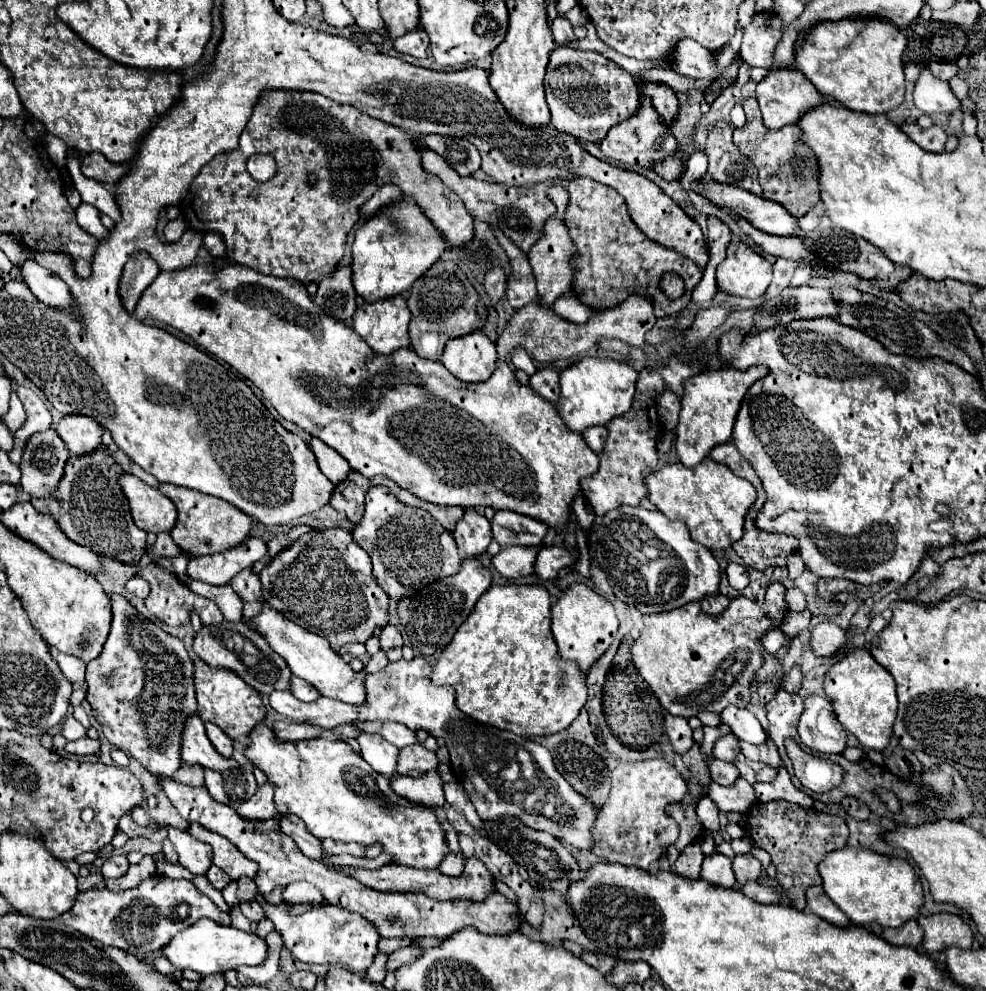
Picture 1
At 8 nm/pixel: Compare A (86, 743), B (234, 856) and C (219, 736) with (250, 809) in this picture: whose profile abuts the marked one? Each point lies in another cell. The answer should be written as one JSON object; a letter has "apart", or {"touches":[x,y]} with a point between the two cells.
{"A":"apart","B":"apart","C":"apart"}

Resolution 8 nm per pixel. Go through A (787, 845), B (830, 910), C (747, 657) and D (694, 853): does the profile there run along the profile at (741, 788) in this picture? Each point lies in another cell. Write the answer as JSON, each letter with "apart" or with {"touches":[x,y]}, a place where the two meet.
{"A":{"touches":[750,806]},"B":"apart","C":"apart","D":"apart"}

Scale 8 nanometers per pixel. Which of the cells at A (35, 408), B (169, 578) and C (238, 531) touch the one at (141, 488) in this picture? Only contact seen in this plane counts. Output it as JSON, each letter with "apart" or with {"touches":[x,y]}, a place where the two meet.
{"A":"apart","B":"apart","C":{"touches":[173,504]}}

